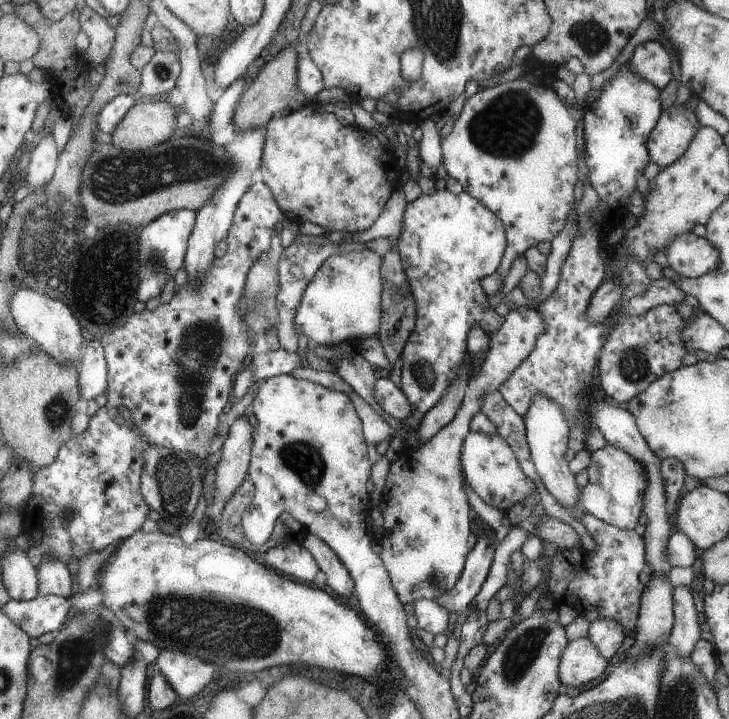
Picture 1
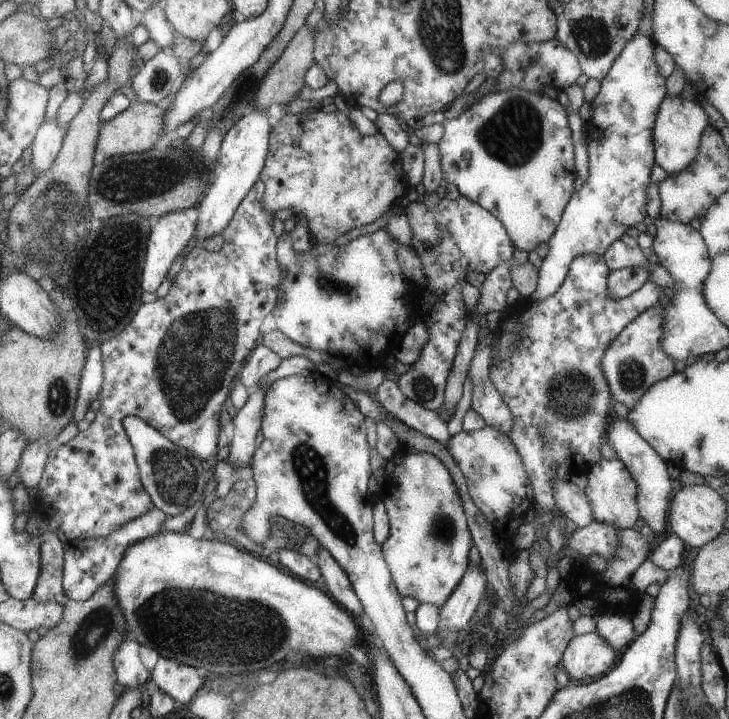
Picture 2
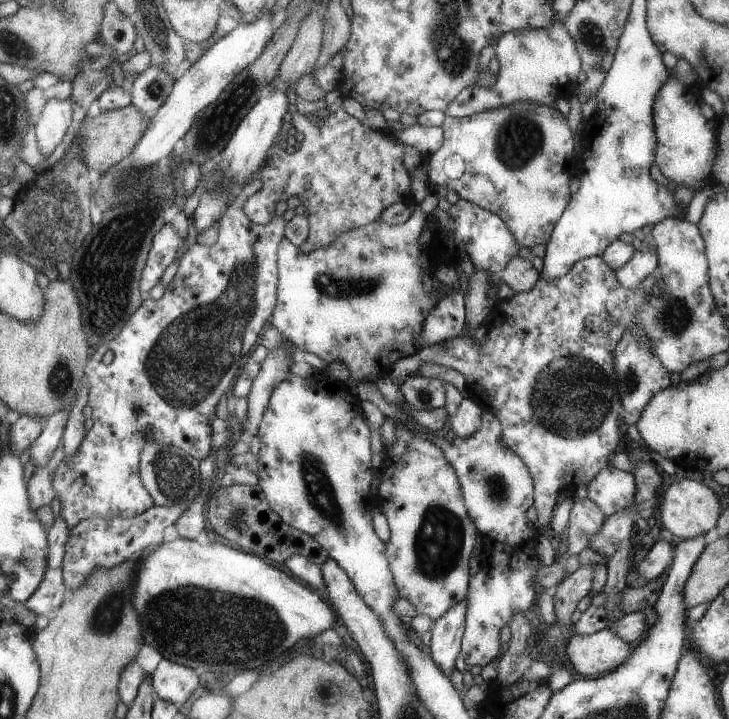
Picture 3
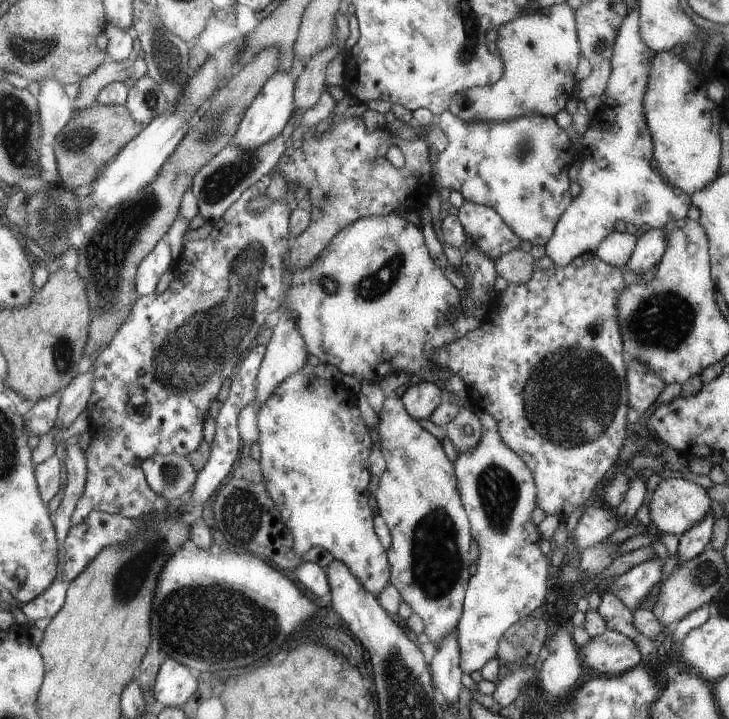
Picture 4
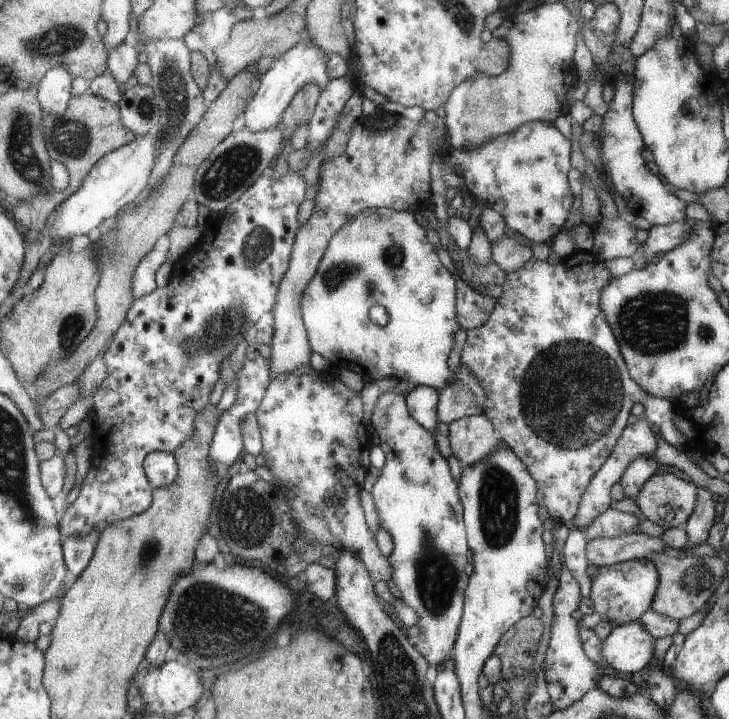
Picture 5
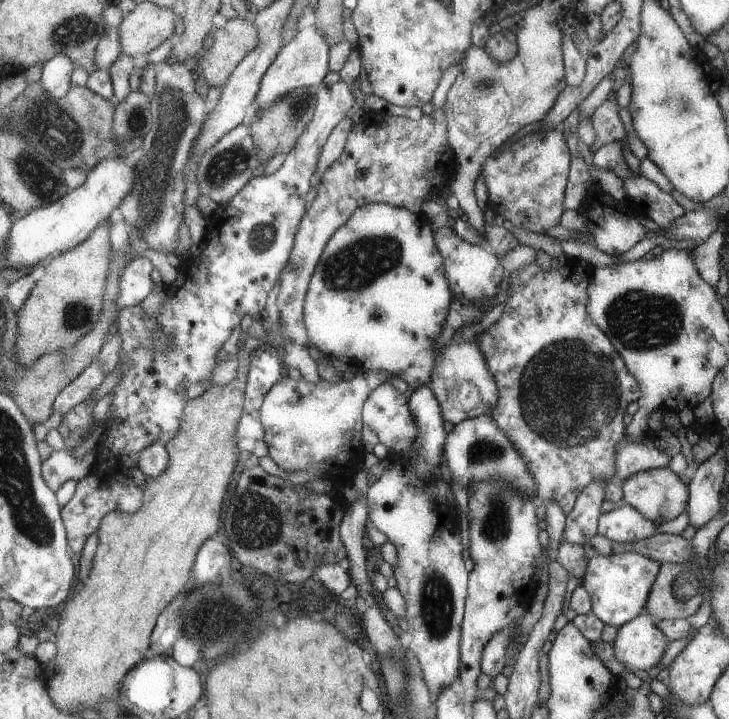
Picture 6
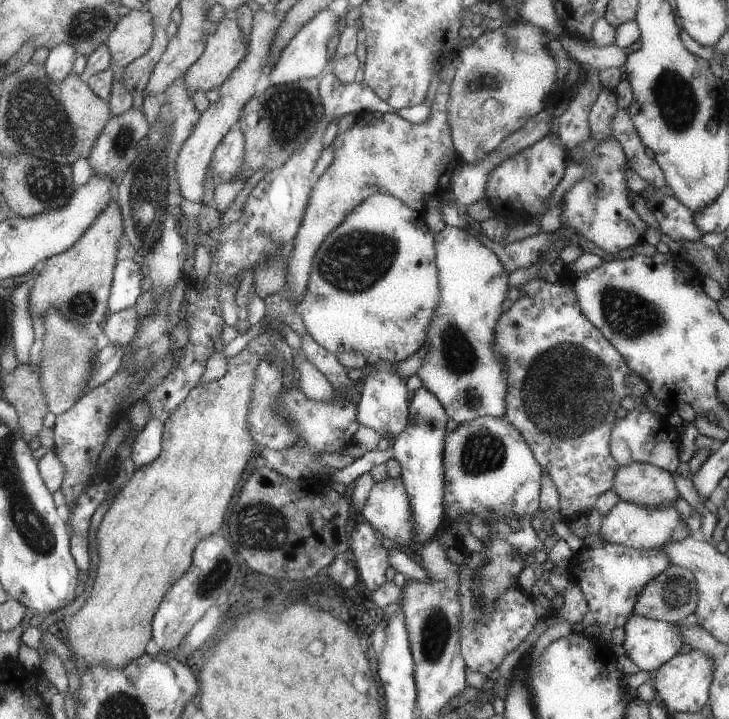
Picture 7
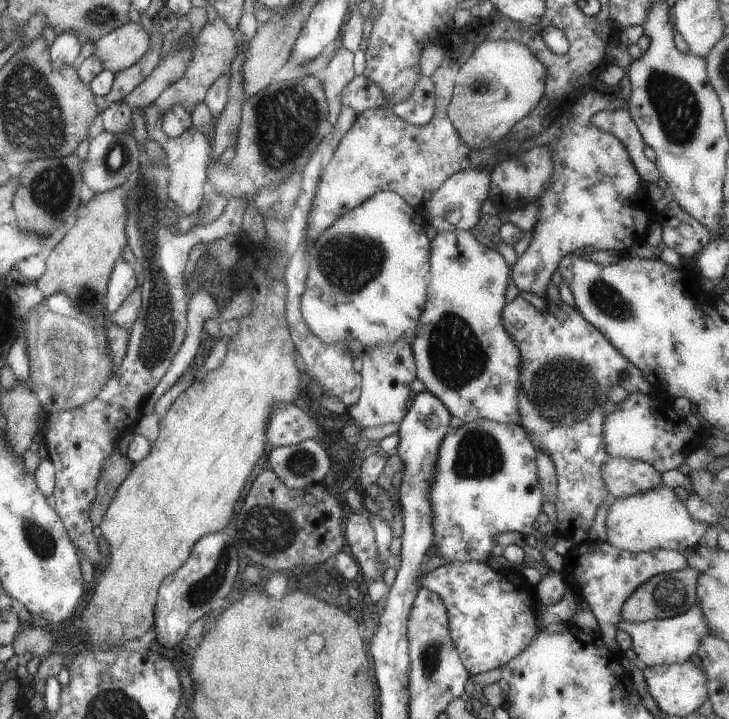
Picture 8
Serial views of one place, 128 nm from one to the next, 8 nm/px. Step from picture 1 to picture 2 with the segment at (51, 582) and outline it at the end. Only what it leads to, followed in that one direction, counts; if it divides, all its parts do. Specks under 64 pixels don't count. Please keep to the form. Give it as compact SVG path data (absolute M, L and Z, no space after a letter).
M44 531L40 536L42 540L42 553L37 586L31 596L37 602L55 601L60 605L67 602L67 596L62 587L63 548L57 533Z

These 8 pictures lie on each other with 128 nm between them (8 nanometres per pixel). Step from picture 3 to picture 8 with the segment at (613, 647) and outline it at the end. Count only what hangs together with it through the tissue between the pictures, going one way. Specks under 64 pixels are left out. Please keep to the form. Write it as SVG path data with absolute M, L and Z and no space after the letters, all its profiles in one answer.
M698 602L691 605L681 614L664 618L649 619L646 621L627 622L621 619L617 630L625 631L630 636L630 649L635 653L635 662L639 666L659 666L662 664L679 664L687 662L691 654L697 653L698 644L709 634L706 620Z

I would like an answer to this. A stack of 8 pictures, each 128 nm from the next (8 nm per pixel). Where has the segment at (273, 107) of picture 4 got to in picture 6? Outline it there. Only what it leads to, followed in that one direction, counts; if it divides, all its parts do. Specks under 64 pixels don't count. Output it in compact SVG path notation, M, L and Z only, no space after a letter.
M313 26L296 32L290 42L284 43L277 56L262 74L255 98L255 110L266 111L290 90L297 87L316 87L328 73L328 44L322 34Z

